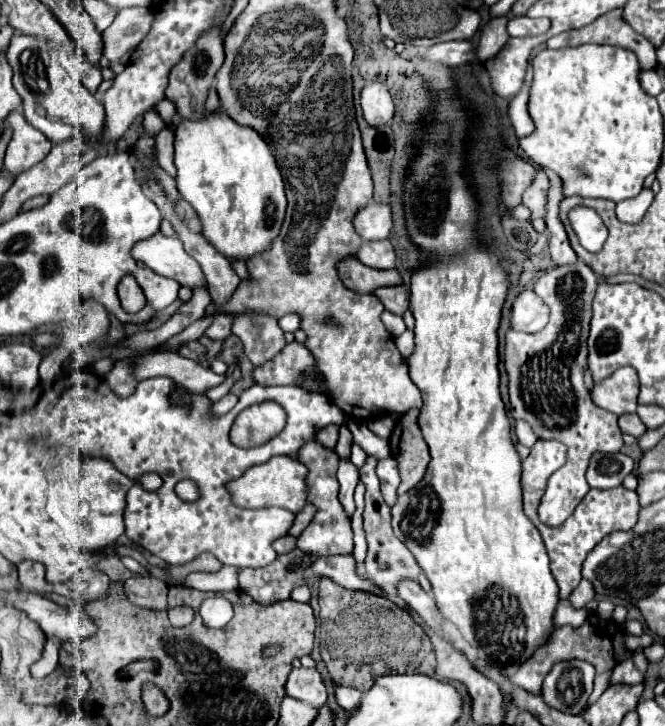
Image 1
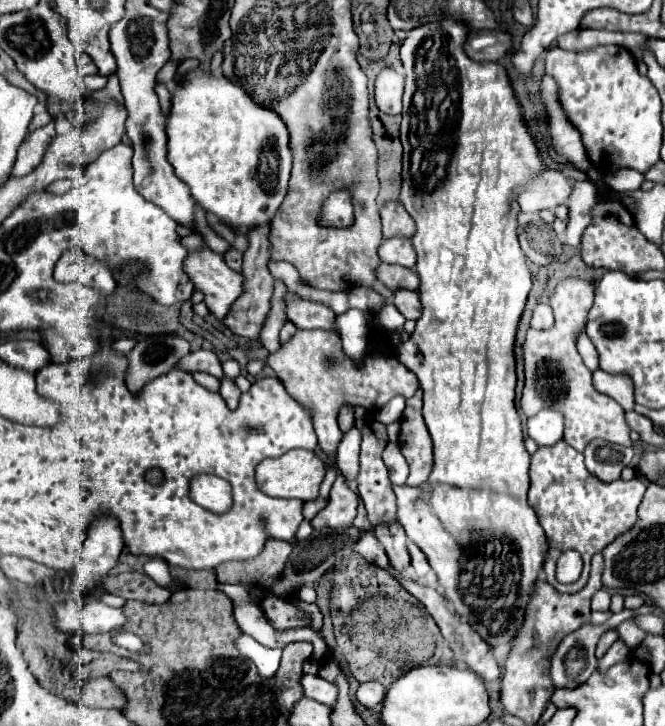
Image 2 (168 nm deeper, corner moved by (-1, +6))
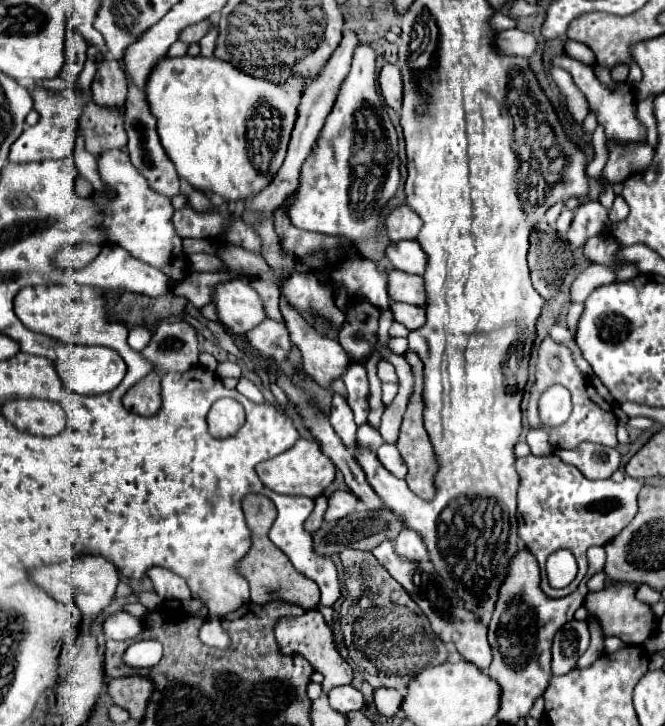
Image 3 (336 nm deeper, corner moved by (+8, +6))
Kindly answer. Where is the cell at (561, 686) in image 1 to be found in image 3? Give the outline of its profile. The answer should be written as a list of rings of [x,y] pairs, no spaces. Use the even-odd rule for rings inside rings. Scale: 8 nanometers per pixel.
[[[569,620],[555,634],[551,654],[553,654],[553,674],[563,676],[575,668],[575,662],[589,646],[589,626],[587,622]]]

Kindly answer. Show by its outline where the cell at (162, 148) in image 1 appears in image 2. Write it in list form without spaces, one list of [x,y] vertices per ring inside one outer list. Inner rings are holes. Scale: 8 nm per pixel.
[[[158,84],[156,86],[156,94],[158,94],[158,98],[160,98],[160,108],[162,108],[162,112],[164,112],[164,116],[168,118],[170,114],[170,100],[172,100],[172,94],[170,94],[170,90],[168,90],[168,86],[164,86],[164,84]]]

